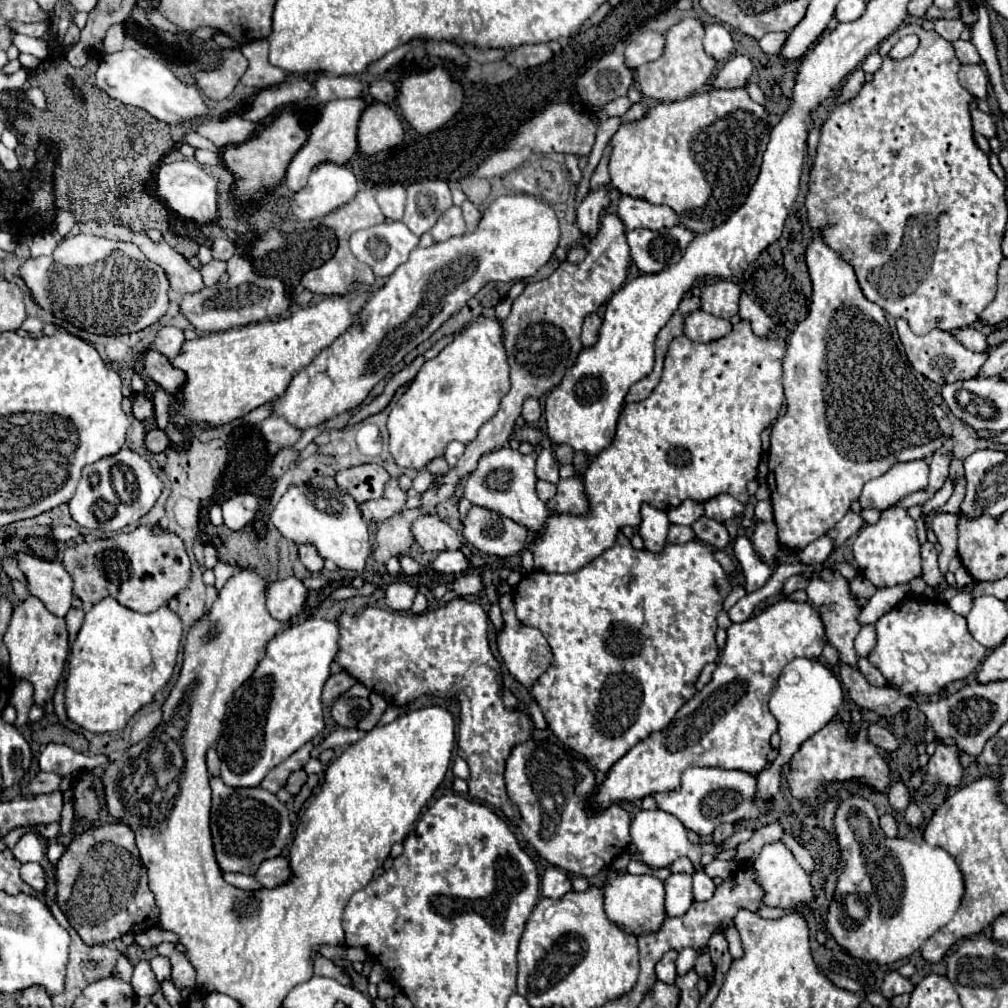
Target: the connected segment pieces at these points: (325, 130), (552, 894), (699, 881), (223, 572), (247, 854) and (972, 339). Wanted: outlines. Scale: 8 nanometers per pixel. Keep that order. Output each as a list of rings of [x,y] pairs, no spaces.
[[[355,98],[355,100],[331,100],[323,108],[321,118],[311,128],[305,146],[293,156],[293,160],[289,164],[285,182],[293,192],[306,186],[311,170],[317,168],[319,164],[325,164],[327,160],[331,160],[333,164],[349,162],[349,158],[357,152],[357,124],[359,124],[359,118],[367,106],[369,106],[369,102],[365,102],[363,98]]]
[[[551,866],[545,870],[541,878],[541,890],[547,898],[563,898],[567,892],[573,890],[573,884],[571,884],[571,878],[563,870]]]
[[[697,870],[693,874],[693,898],[697,902],[703,902],[703,900],[709,900],[715,892],[715,884],[713,880],[703,872],[703,870]]]
[[[217,562],[213,572],[215,572],[215,588],[221,590],[225,586],[225,582],[237,572],[237,568],[231,566],[231,564],[225,564],[225,562]]]
[[[211,778],[213,808],[211,808],[211,834],[215,856],[223,872],[253,874],[253,870],[267,858],[279,856],[291,836],[291,820],[285,804],[275,794],[263,788],[231,788],[221,778]]]
[[[961,328],[959,332],[955,332],[955,338],[969,350],[973,352],[989,352],[989,346],[987,346],[987,338],[983,332],[979,330],[973,330],[973,328]]]

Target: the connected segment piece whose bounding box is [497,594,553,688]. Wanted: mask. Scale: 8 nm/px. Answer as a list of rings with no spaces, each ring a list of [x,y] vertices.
[[[503,594],[499,598],[499,606],[501,606],[501,612],[503,612],[503,628],[497,634],[497,650],[499,650],[507,670],[513,674],[513,678],[517,682],[521,682],[523,686],[531,688],[531,684],[549,668],[549,664],[553,660],[551,648],[547,644],[547,638],[537,628],[525,626],[525,624],[521,624],[517,620],[515,608],[513,608],[513,596],[511,594]]]

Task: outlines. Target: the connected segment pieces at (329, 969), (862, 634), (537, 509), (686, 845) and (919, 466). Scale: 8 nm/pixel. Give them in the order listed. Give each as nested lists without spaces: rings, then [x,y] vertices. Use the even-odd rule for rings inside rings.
[[[315,954],[313,966],[315,966],[315,974],[317,974],[317,976],[329,976],[329,978],[335,978],[335,980],[339,980],[339,982],[343,982],[343,984],[349,984],[349,982],[351,982],[349,976],[345,976],[337,964],[333,964],[331,960],[325,960],[321,954],[319,954],[319,956]]]
[[[869,624],[869,626],[863,626],[855,638],[855,650],[859,656],[867,656],[875,646],[875,628]]]
[[[509,446],[493,450],[487,456],[481,456],[477,470],[469,474],[467,484],[465,484],[465,498],[471,504],[481,506],[481,508],[491,508],[493,512],[499,512],[499,514],[515,520],[517,524],[523,524],[533,534],[533,540],[529,542],[529,550],[535,548],[535,542],[543,534],[543,524],[547,524],[547,518],[549,518],[547,504],[543,500],[539,500],[539,496],[535,492],[535,484],[537,484],[537,476],[535,476],[535,452],[539,452],[539,448],[535,448],[531,454],[521,454],[519,450],[513,450]]]
[[[641,810],[637,812],[637,816],[633,818],[631,822],[631,838],[637,846],[637,858],[647,864],[649,868],[663,868],[663,866],[669,866],[671,862],[675,862],[679,856],[687,856],[692,863],[698,867],[700,865],[700,858],[703,854],[715,854],[723,848],[735,848],[739,846],[741,842],[749,840],[751,836],[755,834],[755,830],[751,828],[745,828],[745,826],[739,826],[735,830],[735,834],[731,838],[727,838],[723,844],[715,844],[715,842],[710,843],[698,843],[692,844],[687,838],[687,830],[685,826],[671,814],[663,812],[663,810]]]
[[[923,460],[895,464],[889,472],[863,486],[863,492],[859,496],[861,508],[889,508],[903,496],[923,490],[927,486],[927,476],[929,466]]]

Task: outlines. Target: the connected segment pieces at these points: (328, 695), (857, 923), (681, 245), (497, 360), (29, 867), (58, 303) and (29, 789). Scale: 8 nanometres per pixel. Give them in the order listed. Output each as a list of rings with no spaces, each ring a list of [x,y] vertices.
[[[345,670],[331,674],[325,688],[323,688],[323,700],[325,702],[333,702],[339,694],[343,694],[345,690],[349,690],[357,680],[353,676],[349,676]]]
[[[859,796],[841,802],[835,812],[835,832],[845,864],[839,872],[825,926],[829,936],[843,946],[849,956],[877,964],[893,964],[903,960],[919,950],[927,938],[941,930],[957,912],[963,898],[963,876],[957,862],[945,850],[929,846],[927,842],[919,846],[905,838],[887,838],[879,828],[875,806]]]
[[[677,224],[657,232],[649,228],[629,230],[627,242],[635,266],[645,274],[655,274],[683,256],[687,244],[691,244],[691,236],[695,236],[695,232]]]
[[[479,316],[475,324],[467,326],[449,346],[445,346],[433,360],[427,360],[409,388],[393,406],[387,418],[389,430],[389,452],[397,466],[401,468],[415,468],[423,470],[431,460],[443,456],[443,448],[449,442],[459,440],[463,444],[475,440],[479,428],[497,414],[501,396],[509,392],[509,364],[505,356],[505,348],[501,344],[501,322],[495,318]]]
[[[23,864],[21,866],[21,878],[37,892],[41,892],[45,888],[45,876],[43,876],[41,864]]]
[[[69,236],[63,238],[51,256],[29,258],[21,268],[19,276],[27,288],[41,288],[41,306],[57,318],[71,322],[73,326],[93,334],[131,334],[155,324],[169,308],[169,282],[161,266],[153,264],[143,252],[129,242],[111,242],[99,236]]]
[[[39,772],[25,788],[23,794],[51,794],[59,790],[61,776],[55,776],[55,772]]]

